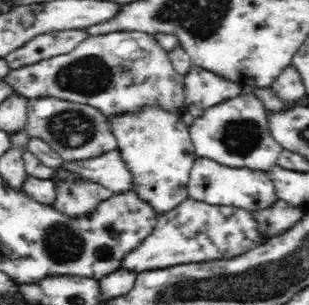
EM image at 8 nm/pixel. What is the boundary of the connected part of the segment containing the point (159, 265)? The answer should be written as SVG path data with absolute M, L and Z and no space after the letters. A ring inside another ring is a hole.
M188 198L158 217L152 234L144 238L136 250L124 256L120 269L128 269L138 274L145 270L165 269L180 264L234 258L264 242L256 224L258 221L249 210L232 205L212 206Z

